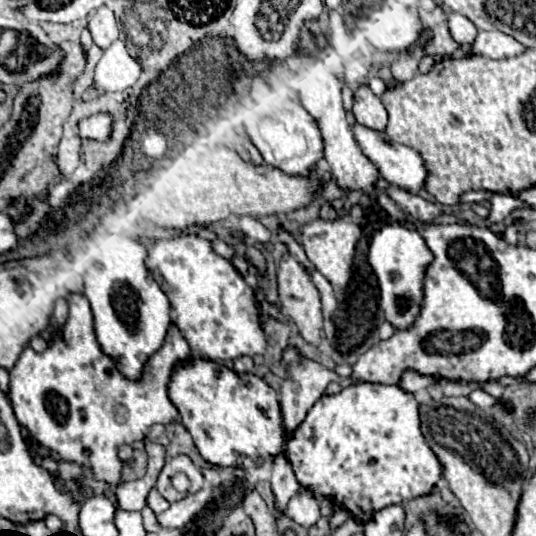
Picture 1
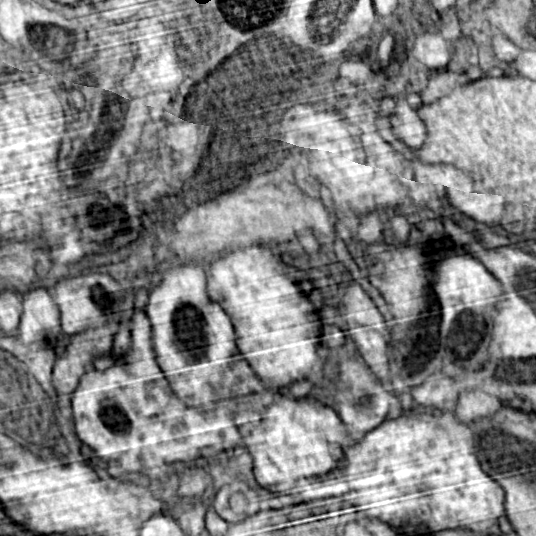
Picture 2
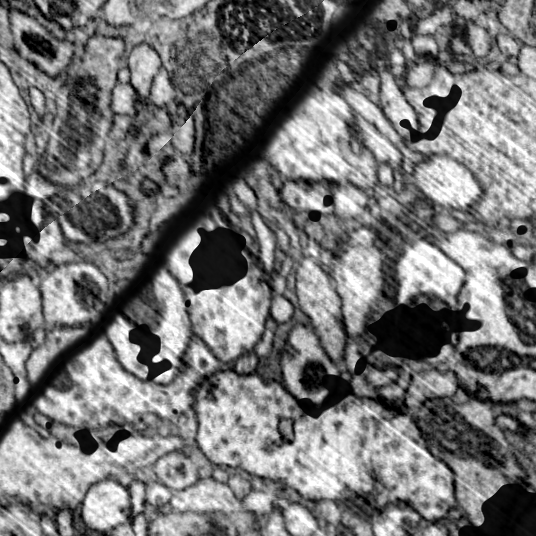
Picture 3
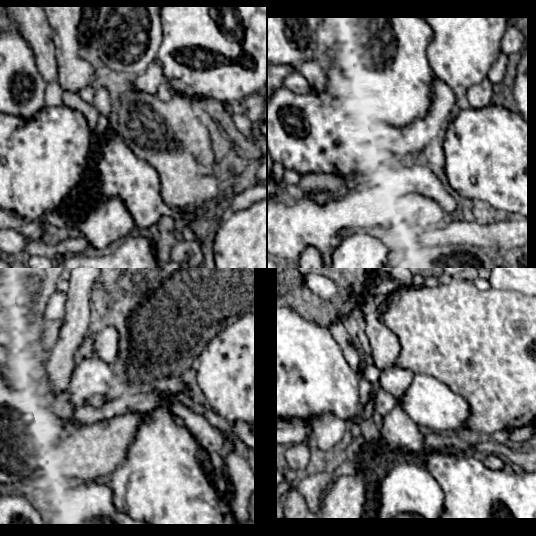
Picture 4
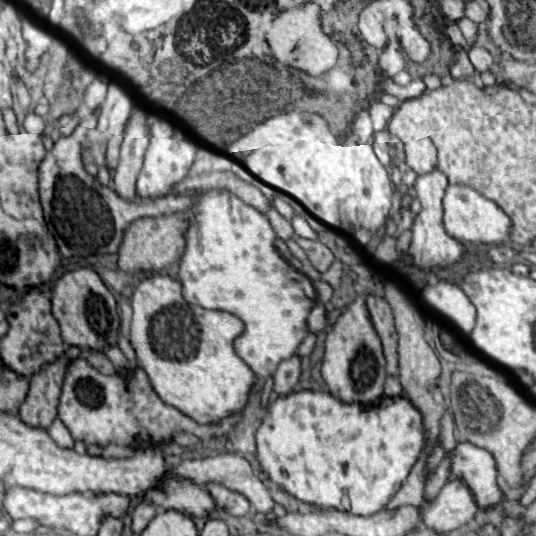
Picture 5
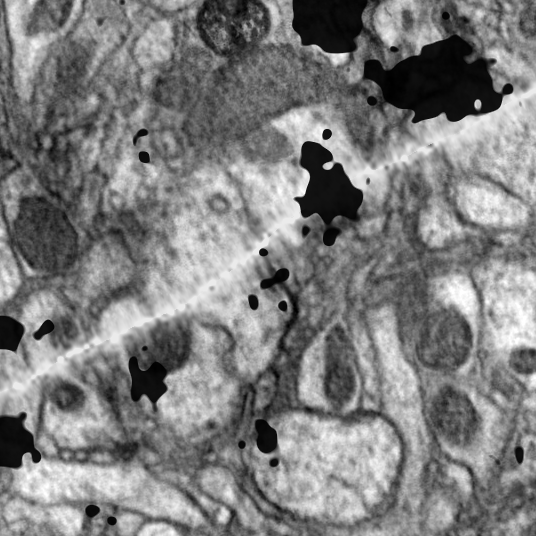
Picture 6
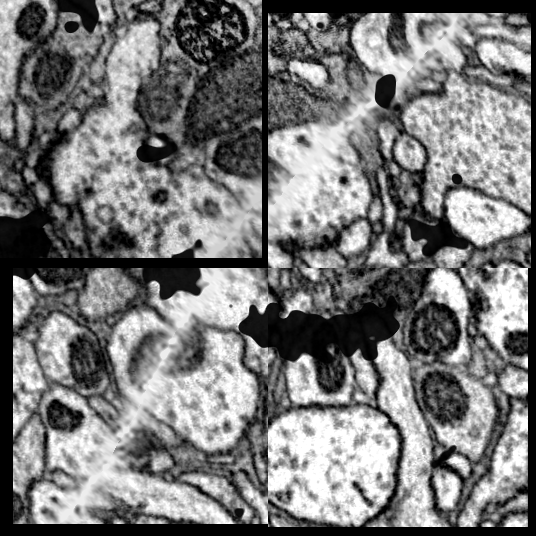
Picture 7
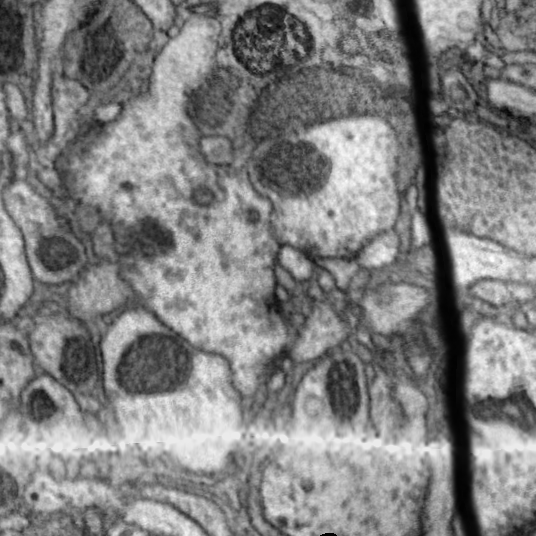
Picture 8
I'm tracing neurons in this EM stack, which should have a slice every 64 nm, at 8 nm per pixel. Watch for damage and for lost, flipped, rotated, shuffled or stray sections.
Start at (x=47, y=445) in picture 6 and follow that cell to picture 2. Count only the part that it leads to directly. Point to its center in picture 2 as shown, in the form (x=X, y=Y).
(x=65, y=406)

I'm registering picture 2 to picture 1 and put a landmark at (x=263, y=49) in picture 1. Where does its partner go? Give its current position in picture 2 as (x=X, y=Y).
(x=311, y=53)

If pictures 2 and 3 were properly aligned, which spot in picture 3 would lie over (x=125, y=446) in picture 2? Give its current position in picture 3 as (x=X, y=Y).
(x=68, y=408)

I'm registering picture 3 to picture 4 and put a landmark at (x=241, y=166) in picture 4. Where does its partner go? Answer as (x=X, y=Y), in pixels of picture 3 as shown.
(x=535, y=469)

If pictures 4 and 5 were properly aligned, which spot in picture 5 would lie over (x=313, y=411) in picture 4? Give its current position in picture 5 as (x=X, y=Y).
(x=345, y=218)

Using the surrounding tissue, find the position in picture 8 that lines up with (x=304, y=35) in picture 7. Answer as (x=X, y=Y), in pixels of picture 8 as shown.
(x=377, y=32)

